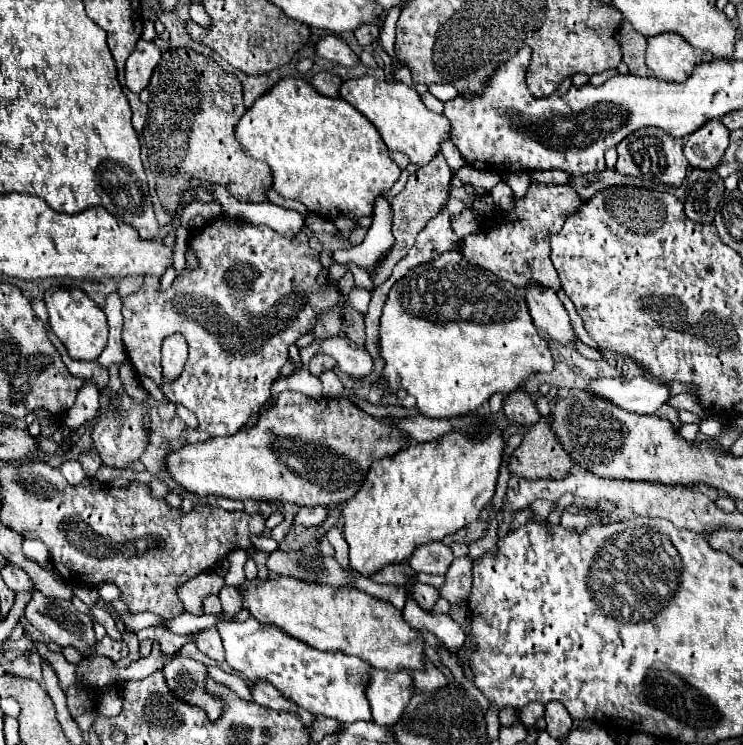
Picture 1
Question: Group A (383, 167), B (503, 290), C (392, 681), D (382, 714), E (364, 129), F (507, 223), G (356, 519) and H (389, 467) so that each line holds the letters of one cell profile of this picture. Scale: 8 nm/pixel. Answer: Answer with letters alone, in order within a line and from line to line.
A E
B
C D
F
G H

